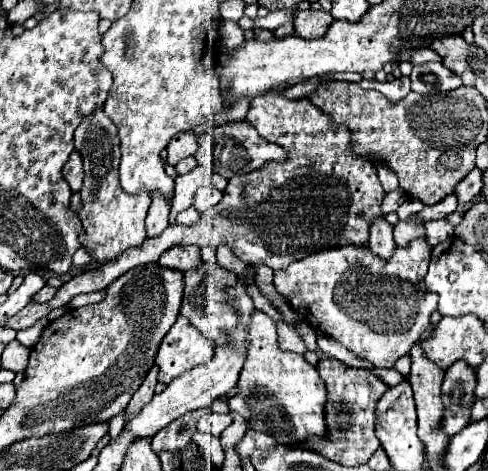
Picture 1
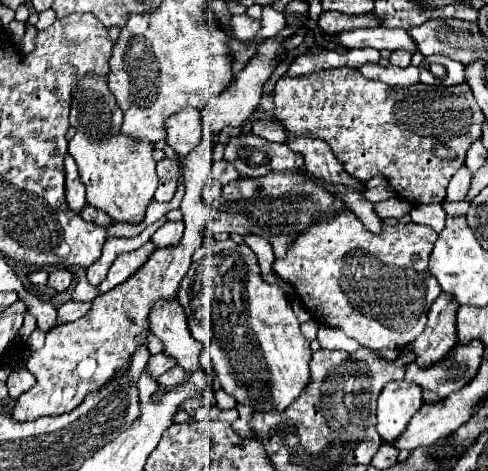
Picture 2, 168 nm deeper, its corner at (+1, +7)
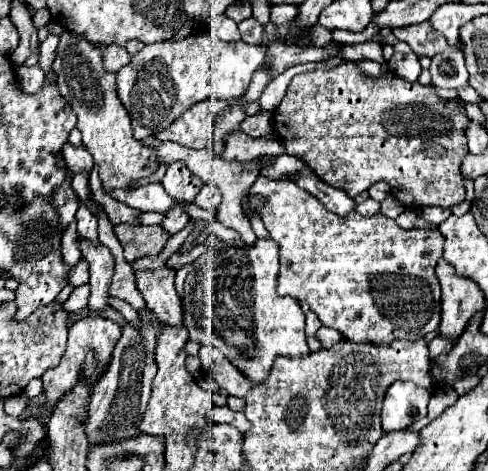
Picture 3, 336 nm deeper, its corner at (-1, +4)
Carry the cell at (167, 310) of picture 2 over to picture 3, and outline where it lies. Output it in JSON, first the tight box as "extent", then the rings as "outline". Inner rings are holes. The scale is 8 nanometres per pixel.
{"extent":[136,266,182,326],"outline":[[[162,266],[158,270],[138,270],[136,274],[136,288],[140,290],[144,302],[152,312],[158,316],[160,322],[168,326],[182,324],[182,302],[174,290],[176,274]]]}

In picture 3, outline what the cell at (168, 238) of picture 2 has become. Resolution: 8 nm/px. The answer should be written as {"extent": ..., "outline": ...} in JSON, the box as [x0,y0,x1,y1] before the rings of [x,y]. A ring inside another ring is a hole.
{"extent":[162,202,190,234],"outline":[[[176,202],[176,204],[164,214],[162,226],[164,226],[164,230],[166,230],[168,234],[176,234],[178,230],[182,230],[182,228],[188,224],[190,216],[188,216],[188,212],[184,210],[184,204],[186,204],[186,202]]]}

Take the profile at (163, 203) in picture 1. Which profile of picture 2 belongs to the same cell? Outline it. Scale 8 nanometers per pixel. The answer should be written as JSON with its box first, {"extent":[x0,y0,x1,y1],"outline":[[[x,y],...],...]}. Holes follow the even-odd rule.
{"extent":[154,159,178,203],"outline":[[[162,159],[156,163],[156,173],[160,179],[160,185],[154,193],[154,199],[158,203],[168,203],[172,195],[176,193],[176,181],[178,181],[178,159]]]}

